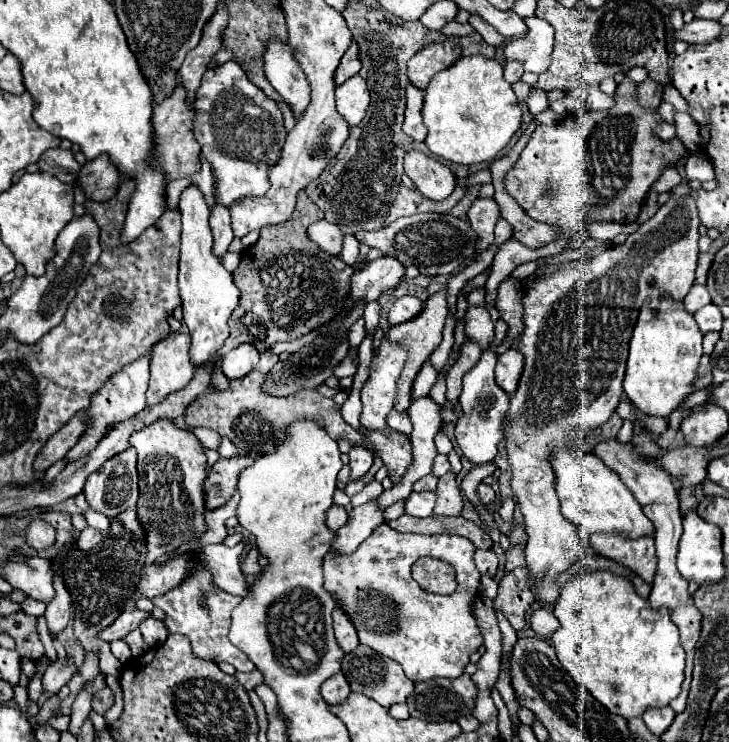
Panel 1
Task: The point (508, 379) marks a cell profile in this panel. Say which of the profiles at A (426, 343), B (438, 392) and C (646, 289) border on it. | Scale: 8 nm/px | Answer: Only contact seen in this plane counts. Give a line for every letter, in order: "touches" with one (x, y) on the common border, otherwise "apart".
A: apart
B: apart
C: touches (522, 370)

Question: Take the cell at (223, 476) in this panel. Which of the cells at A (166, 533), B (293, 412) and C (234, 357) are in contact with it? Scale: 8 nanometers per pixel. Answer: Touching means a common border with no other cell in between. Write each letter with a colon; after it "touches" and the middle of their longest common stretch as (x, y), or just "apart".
A: touches (203, 489)
B: touches (249, 455)
C: apart

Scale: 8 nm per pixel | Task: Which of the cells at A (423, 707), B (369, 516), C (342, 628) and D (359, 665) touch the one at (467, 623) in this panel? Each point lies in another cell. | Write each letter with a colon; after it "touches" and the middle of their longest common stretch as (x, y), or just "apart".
A: touches (440, 677)
B: touches (360, 542)
C: touches (351, 622)
D: touches (390, 659)

